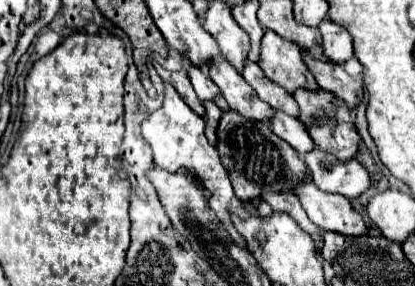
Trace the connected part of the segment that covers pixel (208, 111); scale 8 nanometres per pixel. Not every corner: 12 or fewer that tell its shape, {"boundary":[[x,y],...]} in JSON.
{"boundary":[[203,101],[205,135],[209,143],[217,143],[215,131],[221,109],[213,101]]}

